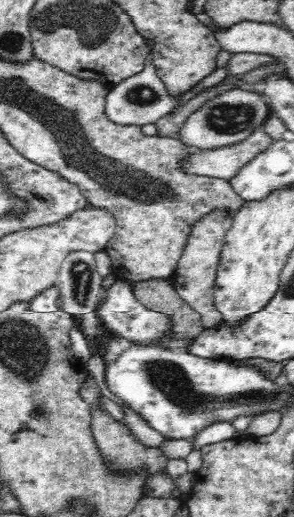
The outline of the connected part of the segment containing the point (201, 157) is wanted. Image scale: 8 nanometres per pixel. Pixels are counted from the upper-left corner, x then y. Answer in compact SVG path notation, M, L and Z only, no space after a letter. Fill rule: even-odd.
M254 130L246 140L240 144L224 146L224 148L212 148L192 150L180 164L180 168L194 176L212 176L218 180L232 180L232 176L246 166L252 158L260 156L264 150L268 150L274 144L274 140L262 132Z

